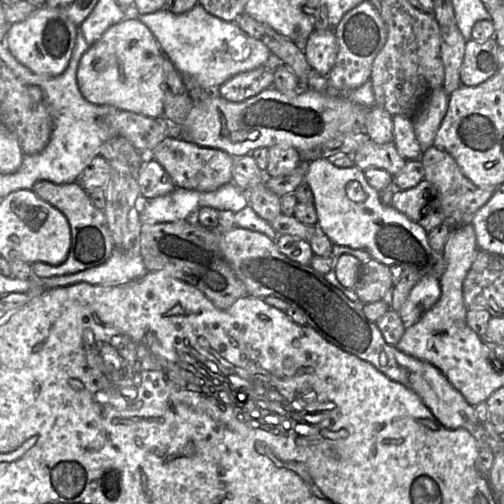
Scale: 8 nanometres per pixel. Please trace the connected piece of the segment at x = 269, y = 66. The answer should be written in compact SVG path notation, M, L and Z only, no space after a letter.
M271 53L263 65L231 77L217 88L216 93L230 102L242 102L273 87L274 73L282 64L282 60Z

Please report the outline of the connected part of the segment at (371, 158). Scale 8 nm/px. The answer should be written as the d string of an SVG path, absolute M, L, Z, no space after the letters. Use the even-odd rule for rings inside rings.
M369 139L352 155L353 162L362 171L369 168L380 168L390 175L398 174L406 164L399 155L394 142L377 144Z

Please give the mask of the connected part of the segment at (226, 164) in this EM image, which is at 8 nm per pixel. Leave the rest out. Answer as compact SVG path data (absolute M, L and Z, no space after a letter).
M167 137L147 157L160 163L176 188L211 192L232 181L234 157L220 149L201 147L184 139Z

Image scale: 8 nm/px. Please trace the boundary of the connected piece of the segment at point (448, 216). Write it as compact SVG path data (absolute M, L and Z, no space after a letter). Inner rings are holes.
M434 146L423 151L420 160L424 167L424 179L433 184L445 215L444 224L451 229L472 222L477 211L488 202L496 189L481 189L475 186L460 170L456 161L446 151Z

